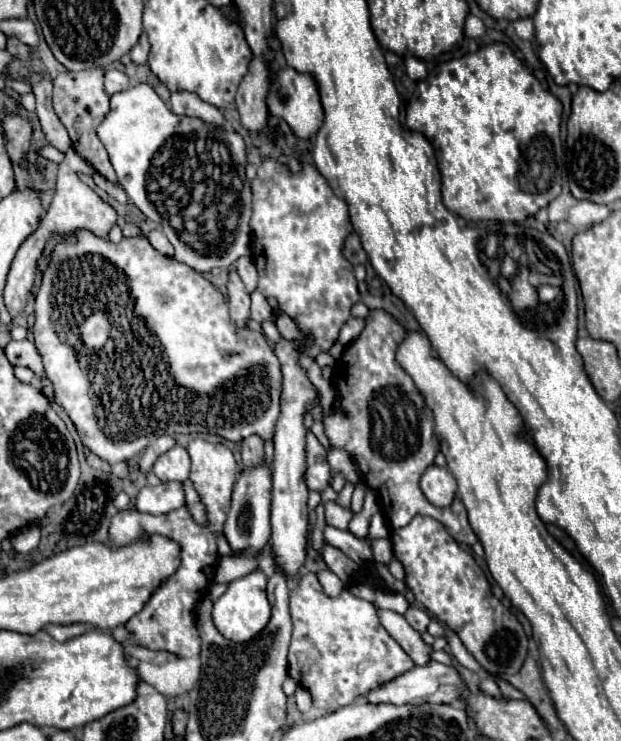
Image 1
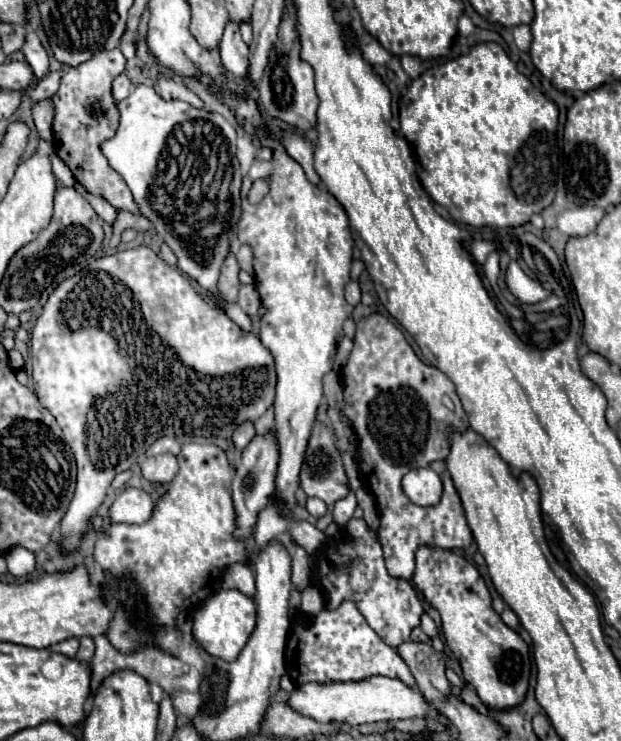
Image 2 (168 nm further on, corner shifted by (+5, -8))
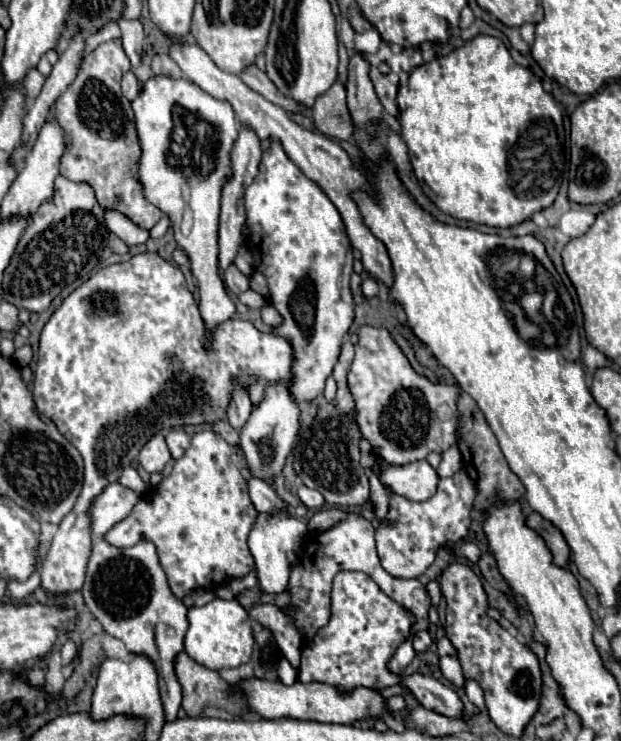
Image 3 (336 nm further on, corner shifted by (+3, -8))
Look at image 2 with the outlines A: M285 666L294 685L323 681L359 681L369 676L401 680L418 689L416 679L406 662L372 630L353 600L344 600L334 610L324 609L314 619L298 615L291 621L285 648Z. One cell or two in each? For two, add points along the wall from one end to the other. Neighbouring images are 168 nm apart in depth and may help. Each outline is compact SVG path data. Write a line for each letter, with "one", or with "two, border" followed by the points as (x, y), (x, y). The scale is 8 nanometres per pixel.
A: one

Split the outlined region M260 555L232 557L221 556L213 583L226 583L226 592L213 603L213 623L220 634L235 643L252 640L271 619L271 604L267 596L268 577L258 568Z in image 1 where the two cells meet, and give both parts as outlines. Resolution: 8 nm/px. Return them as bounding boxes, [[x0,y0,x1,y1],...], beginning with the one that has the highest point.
[[213,555,260,583],[213,568,271,643]]

